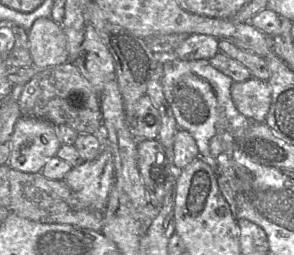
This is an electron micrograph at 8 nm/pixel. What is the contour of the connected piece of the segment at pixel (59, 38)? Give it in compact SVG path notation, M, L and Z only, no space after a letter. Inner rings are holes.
M38 18L28 31L33 66L46 69L69 61L66 36L50 18Z

